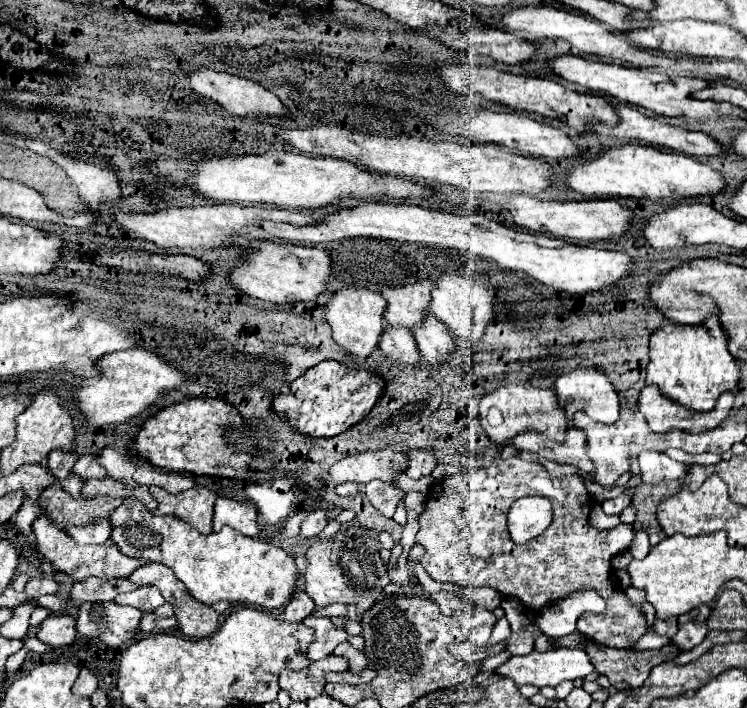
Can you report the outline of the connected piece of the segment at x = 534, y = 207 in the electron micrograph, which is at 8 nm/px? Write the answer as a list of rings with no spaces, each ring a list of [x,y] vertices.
[[[518,196],[518,208],[512,208],[512,220],[516,226],[528,228],[530,232],[536,232],[536,234],[550,232],[550,236],[556,236],[556,238],[576,238],[582,242],[620,236],[628,230],[630,218],[632,218],[632,212],[612,198],[556,202],[556,200],[536,200],[532,196]]]

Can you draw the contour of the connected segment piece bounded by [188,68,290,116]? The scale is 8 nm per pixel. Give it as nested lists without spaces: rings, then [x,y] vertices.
[[[196,68],[188,74],[188,80],[190,80],[190,86],[196,94],[218,102],[230,114],[236,114],[236,116],[248,116],[248,114],[254,114],[254,116],[258,116],[258,114],[290,116],[290,112],[282,106],[282,102],[278,100],[276,94],[272,94],[270,90],[266,90],[264,86],[260,86],[260,84],[248,80],[248,78],[232,76],[230,72],[216,72],[214,68]]]

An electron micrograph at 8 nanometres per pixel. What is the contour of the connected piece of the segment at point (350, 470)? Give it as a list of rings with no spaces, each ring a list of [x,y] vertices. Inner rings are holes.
[[[384,448],[384,450],[368,450],[356,456],[346,456],[330,468],[330,476],[336,484],[342,482],[370,482],[380,478],[384,482],[392,482],[398,470],[406,470],[408,454]]]

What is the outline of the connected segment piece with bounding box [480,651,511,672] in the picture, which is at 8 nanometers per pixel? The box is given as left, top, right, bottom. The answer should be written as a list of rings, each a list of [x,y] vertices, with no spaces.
[[[505,651],[496,654],[492,657],[488,657],[480,663],[480,671],[492,671],[503,663],[505,663],[510,657],[511,655]]]

